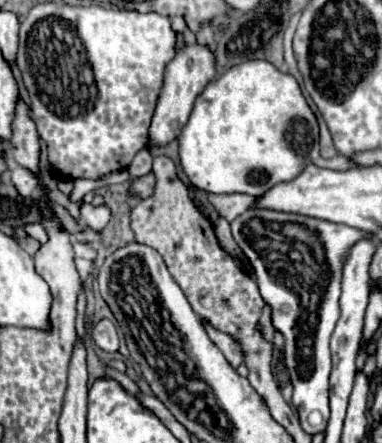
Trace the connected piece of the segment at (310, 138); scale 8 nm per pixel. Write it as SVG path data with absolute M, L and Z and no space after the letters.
M246 61L246 65L236 65L212 81L196 99L178 141L184 173L194 187L206 193L246 193L258 197L276 183L294 179L306 163L314 163L320 157L318 123L298 81L268 61Z

